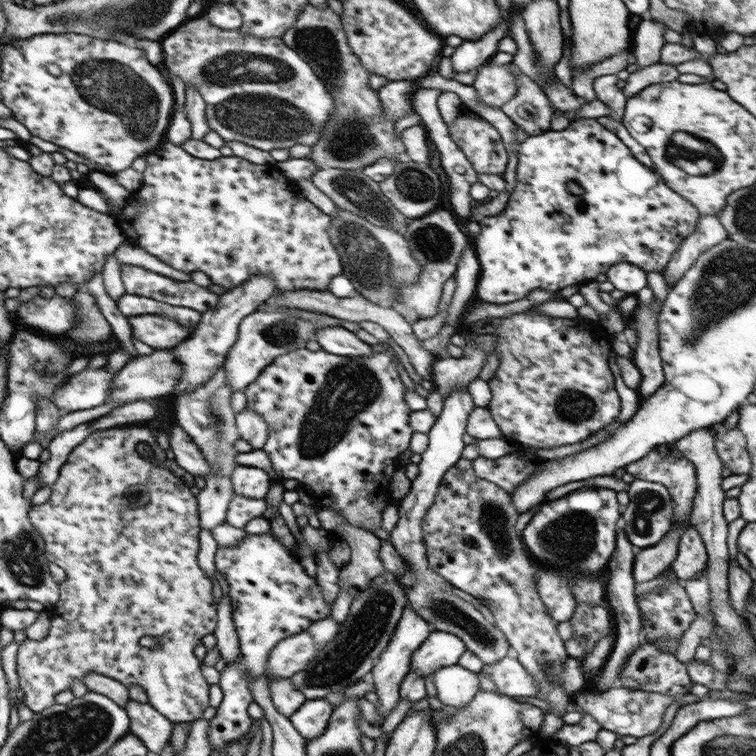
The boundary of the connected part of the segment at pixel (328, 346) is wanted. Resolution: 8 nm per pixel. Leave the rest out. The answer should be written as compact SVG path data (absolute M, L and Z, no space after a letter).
M342 326L317 329L314 339L322 350L334 355L350 357L372 357L376 348L358 339L356 333Z

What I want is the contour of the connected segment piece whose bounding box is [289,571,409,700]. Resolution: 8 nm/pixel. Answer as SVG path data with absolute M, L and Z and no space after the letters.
M383 572L372 580L371 585L365 588L358 598L354 598L349 608L349 614L344 623L340 623L339 633L309 662L304 670L300 670L289 678L293 685L306 695L307 699L328 698L332 694L343 692L348 686L361 679L369 678L371 668L378 662L380 653L388 646L395 628L402 616L403 608L409 606L409 598L405 588L400 584L397 575Z

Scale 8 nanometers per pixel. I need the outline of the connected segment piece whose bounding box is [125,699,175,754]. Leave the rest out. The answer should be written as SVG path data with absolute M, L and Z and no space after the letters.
M130 699L125 706L127 714L131 717L129 732L140 738L148 751L160 754L170 743L175 723L170 722L150 703Z

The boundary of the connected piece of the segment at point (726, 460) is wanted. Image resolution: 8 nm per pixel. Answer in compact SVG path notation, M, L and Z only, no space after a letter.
M713 427L710 429L723 466L730 468L734 475L748 474L752 470L752 461L744 433L738 427L723 428L719 432L715 432Z

